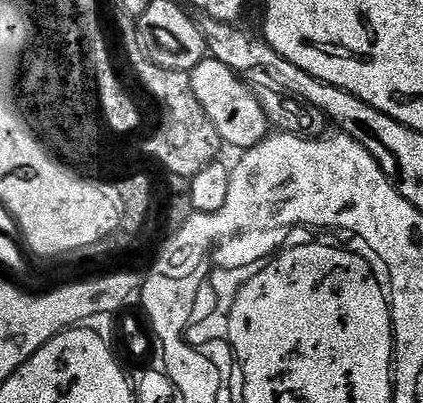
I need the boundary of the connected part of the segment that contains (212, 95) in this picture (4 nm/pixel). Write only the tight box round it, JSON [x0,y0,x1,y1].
[189,56,268,152]

